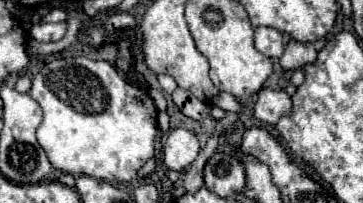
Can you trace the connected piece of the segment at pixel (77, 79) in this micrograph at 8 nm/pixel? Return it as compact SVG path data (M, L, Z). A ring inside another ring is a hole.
M84 56L54 60L34 76L30 96L44 110L44 120L36 132L36 138L56 170L72 176L86 174L104 182L130 182L136 178L144 162L154 156L158 116L154 100L146 90L122 80L118 72L104 60L90 60Z

